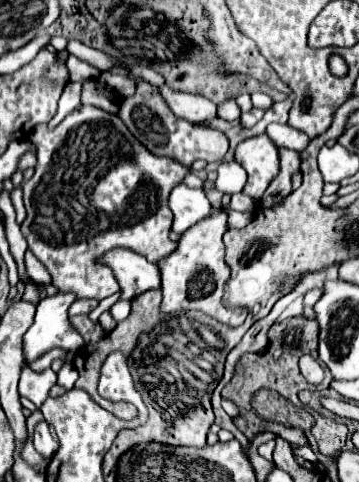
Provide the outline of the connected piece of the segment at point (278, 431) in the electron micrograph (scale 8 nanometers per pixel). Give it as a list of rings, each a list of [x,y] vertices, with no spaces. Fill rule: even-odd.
[[[290,317],[282,323],[276,323],[272,325],[270,333],[268,333],[268,349],[264,353],[248,353],[240,359],[240,363],[236,365],[236,375],[232,377],[232,381],[222,389],[222,397],[232,401],[236,407],[238,407],[238,417],[234,417],[234,425],[252,441],[258,433],[264,433],[264,431],[270,431],[282,439],[286,439],[288,443],[296,445],[296,447],[304,447],[306,445],[306,437],[300,429],[290,429],[290,427],[284,427],[284,425],[278,425],[278,423],[268,423],[264,419],[260,419],[254,411],[252,411],[252,395],[266,387],[266,389],[274,389],[278,391],[282,397],[286,397],[288,401],[292,403],[300,403],[298,401],[298,391],[302,389],[314,389],[314,385],[310,385],[300,369],[298,369],[298,359],[308,353],[308,349],[312,349],[314,353],[318,353],[318,335],[320,335],[320,329],[318,329],[318,323],[312,321],[312,319],[306,319],[306,317]]]

